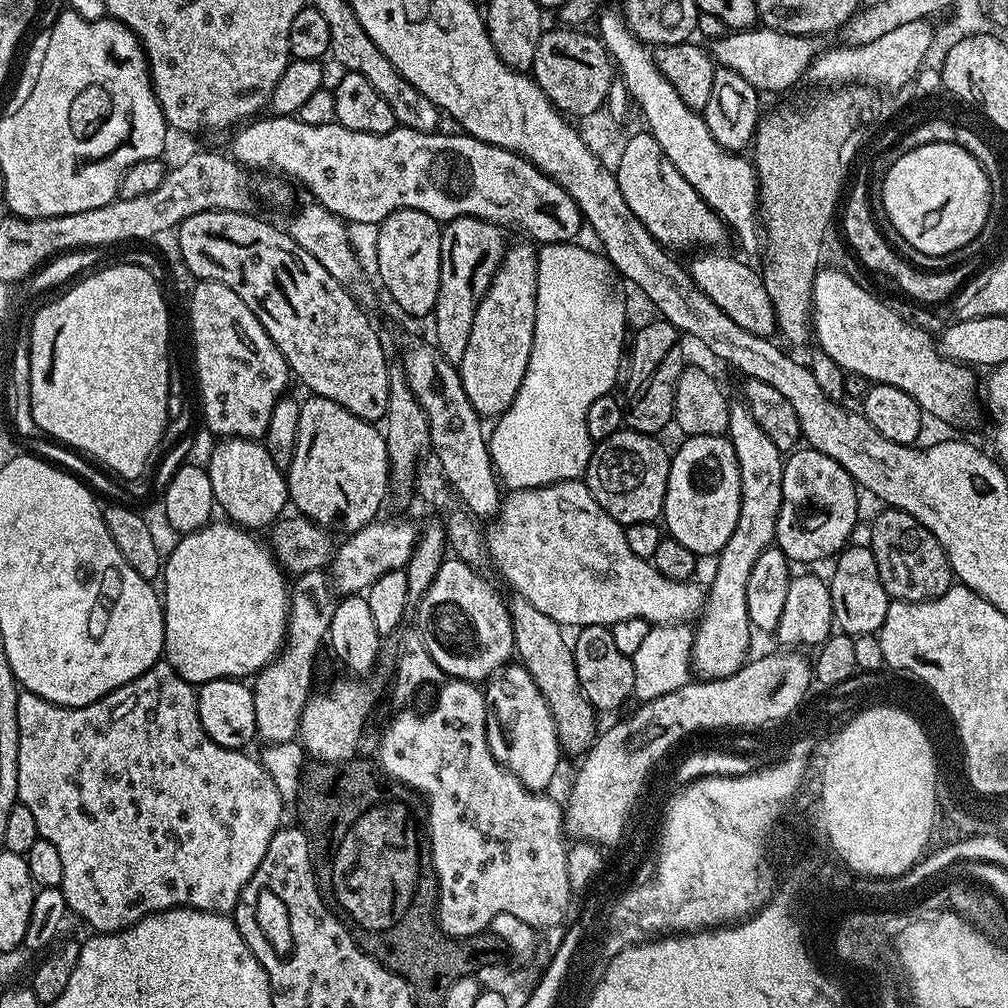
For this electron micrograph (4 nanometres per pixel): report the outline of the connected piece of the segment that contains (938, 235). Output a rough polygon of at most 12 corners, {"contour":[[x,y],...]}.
{"contour":[[959,143],[890,167],[882,202],[914,250],[966,247],[991,182]]}

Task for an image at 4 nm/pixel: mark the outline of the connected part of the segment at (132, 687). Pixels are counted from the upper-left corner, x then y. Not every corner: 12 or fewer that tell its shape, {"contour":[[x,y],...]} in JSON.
{"contour":[[167,662],[18,698],[69,913],[235,913],[286,801]]}

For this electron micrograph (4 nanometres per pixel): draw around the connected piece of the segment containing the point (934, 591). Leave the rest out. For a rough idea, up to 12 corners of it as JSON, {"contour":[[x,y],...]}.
{"contour":[[885,507],[870,547],[892,600],[938,598],[954,583],[938,538]]}

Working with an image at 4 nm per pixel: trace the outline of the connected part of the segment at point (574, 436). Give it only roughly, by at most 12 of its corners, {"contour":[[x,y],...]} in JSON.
{"contour":[[536,253],[530,362],[488,453],[505,489],[581,479],[626,356],[608,257]]}

